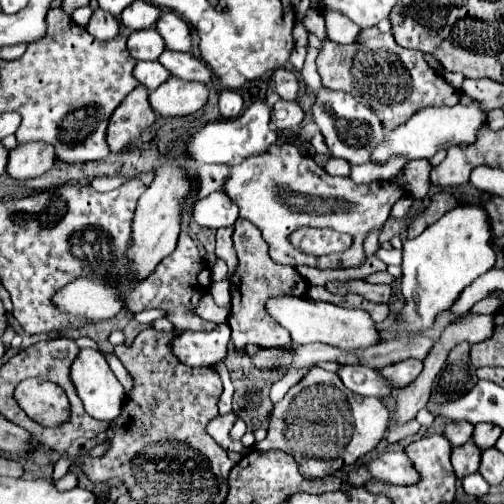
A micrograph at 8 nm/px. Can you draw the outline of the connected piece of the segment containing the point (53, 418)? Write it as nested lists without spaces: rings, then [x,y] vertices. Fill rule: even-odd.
[[[28,378],[14,392],[20,408],[42,426],[60,426],[68,422],[68,398],[64,390],[48,380]]]

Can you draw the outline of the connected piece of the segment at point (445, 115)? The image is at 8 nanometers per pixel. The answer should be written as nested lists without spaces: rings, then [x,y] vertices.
[[[456,104],[456,106],[420,110],[414,118],[410,118],[408,122],[398,126],[396,130],[388,132],[388,138],[386,138],[384,146],[378,146],[374,150],[372,162],[386,162],[390,156],[396,156],[396,154],[404,154],[410,160],[432,158],[436,154],[436,150],[440,150],[440,148],[456,146],[460,142],[464,142],[464,144],[474,142],[476,130],[484,124],[486,124],[486,114],[480,110],[478,104],[470,104],[470,106]]]

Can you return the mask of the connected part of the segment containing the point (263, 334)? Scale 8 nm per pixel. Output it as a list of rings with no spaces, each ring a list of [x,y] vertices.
[[[238,218],[234,224],[234,250],[238,254],[238,266],[230,280],[230,294],[232,294],[232,308],[228,324],[232,328],[232,344],[238,352],[246,348],[246,344],[256,344],[264,348],[274,346],[286,346],[290,342],[290,334],[284,326],[280,326],[268,312],[266,302],[270,298],[282,298],[282,296],[296,296],[302,298],[308,294],[308,282],[298,274],[294,266],[280,266],[274,264],[268,256],[268,244],[260,236],[260,230],[248,222],[246,218]]]

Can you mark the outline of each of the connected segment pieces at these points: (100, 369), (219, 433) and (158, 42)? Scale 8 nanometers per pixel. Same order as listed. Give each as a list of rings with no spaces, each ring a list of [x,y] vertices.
[[[84,348],[80,350],[80,354],[76,356],[76,360],[70,366],[70,380],[80,396],[80,400],[84,402],[86,412],[96,418],[96,420],[112,420],[120,414],[120,408],[124,404],[124,388],[118,382],[118,378],[114,376],[114,372],[110,370],[108,362],[104,360],[102,352],[96,348]]]
[[[228,412],[228,414],[222,414],[222,416],[216,416],[210,424],[208,424],[208,434],[220,442],[220,446],[224,446],[224,450],[228,452],[246,452],[248,448],[244,448],[240,442],[234,442],[230,440],[230,428],[234,426],[234,422],[238,420],[238,414],[236,412]]]
[[[136,30],[128,36],[128,52],[136,60],[158,60],[164,52],[164,40],[156,30]]]

